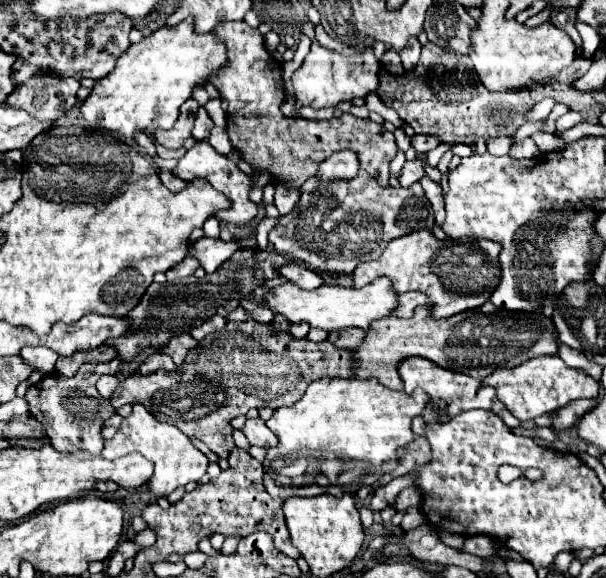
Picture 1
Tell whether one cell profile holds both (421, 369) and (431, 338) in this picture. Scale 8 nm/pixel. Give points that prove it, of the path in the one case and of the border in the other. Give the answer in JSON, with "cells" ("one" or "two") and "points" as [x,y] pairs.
{"cells":"two","points":[[403,390],[403,380],[398,372],[398,368],[404,360],[411,357],[425,357],[425,359],[431,360],[442,368],[462,373]]}

